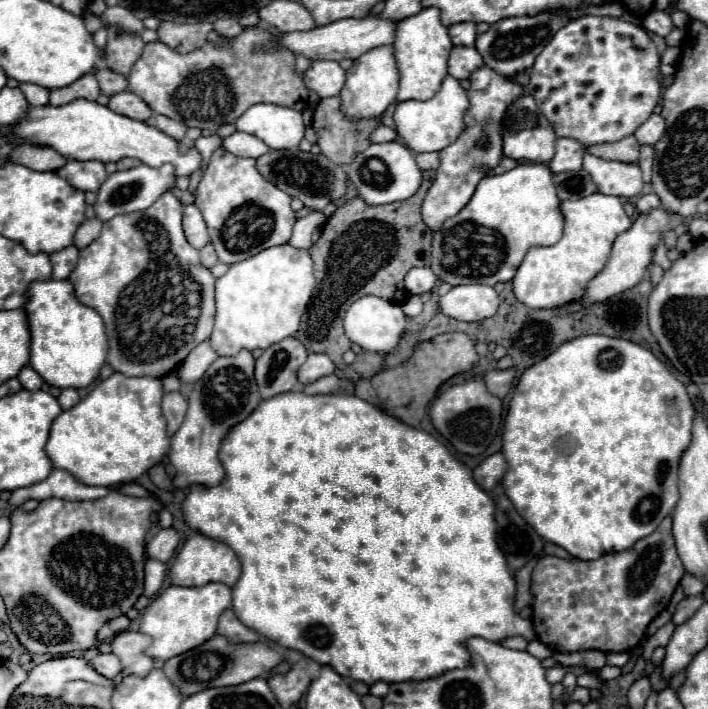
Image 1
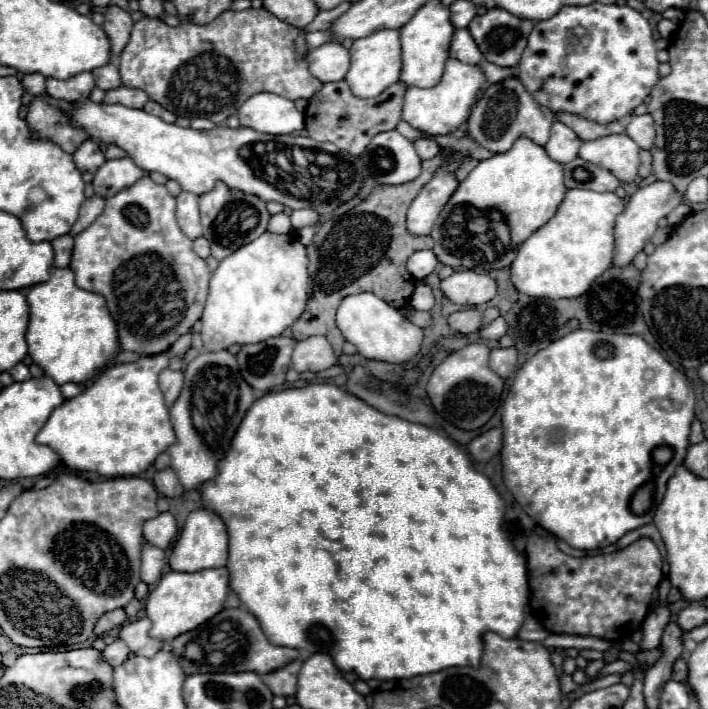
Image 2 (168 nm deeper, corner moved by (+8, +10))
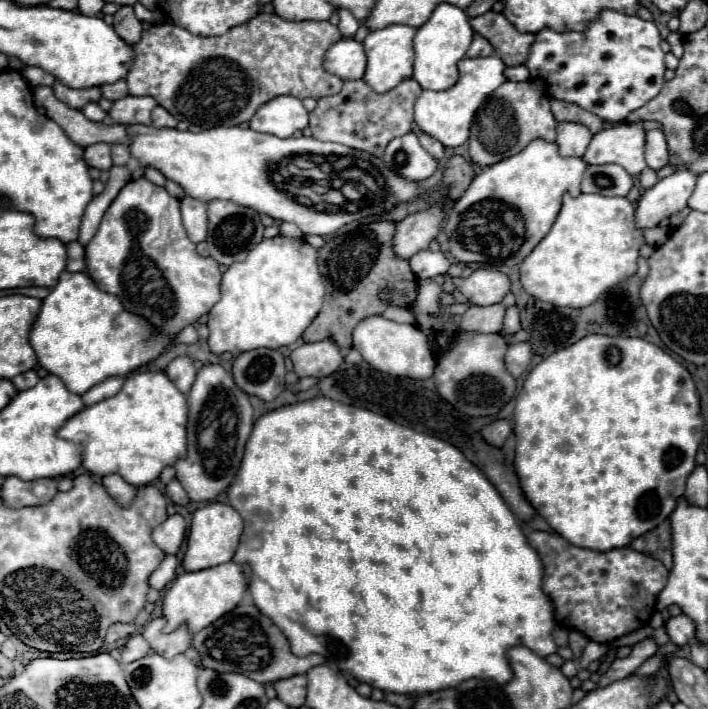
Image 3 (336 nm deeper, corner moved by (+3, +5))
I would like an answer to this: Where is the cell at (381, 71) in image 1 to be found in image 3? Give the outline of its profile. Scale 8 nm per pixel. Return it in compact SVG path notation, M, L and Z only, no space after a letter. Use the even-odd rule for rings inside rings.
M386 26L382 30L374 30L364 38L364 52L368 58L368 66L364 72L364 82L378 94L384 94L386 90L392 90L398 86L402 80L412 78L412 60L414 60L414 50L412 50L412 38L416 34L416 28L412 26Z

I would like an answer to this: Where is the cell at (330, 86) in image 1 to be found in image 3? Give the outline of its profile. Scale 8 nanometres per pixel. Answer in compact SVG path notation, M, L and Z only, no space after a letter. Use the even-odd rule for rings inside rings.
M342 38L332 44L324 56L324 70L340 80L358 80L366 70L366 56L360 42L354 38Z

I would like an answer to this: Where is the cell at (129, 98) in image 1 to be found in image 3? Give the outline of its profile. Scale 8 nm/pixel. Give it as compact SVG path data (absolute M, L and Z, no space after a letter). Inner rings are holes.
M126 96L116 100L108 114L116 124L150 124L150 112L154 106L156 102L150 96Z

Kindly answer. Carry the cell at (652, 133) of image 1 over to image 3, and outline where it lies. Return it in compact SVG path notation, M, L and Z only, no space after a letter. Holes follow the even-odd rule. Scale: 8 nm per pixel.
M662 130L646 132L646 164L652 170L660 170L668 164L668 148Z

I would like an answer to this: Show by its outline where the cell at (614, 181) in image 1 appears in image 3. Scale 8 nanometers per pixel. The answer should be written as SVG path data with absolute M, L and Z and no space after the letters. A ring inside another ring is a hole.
M620 124L620 126L612 126L608 130L602 130L598 134L594 134L586 154L582 156L582 160L586 164L594 164L594 162L602 162L602 164L618 164L622 166L628 174L640 174L646 168L646 160L644 160L644 128L640 124Z

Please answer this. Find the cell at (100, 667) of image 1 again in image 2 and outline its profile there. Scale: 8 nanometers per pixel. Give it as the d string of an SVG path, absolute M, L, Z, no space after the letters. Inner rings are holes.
M115 639L113 643L109 643L105 647L105 651L103 651L105 661L109 661L109 665L113 665L113 667L121 665L129 655L131 655L131 651L129 651L129 647L121 639Z

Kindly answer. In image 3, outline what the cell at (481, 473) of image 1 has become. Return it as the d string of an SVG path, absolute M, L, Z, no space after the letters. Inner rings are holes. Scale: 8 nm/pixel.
M494 420L494 422L490 422L488 426L484 426L480 434L482 434L482 438L486 438L486 442L490 442L492 446L502 448L502 444L506 442L506 438L508 438L510 432L512 432L510 420Z

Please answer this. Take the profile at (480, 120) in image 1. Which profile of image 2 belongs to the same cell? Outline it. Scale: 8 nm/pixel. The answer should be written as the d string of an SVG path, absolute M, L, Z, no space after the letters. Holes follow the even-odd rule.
M453 153L445 169L441 169L441 173L437 173L437 177L433 177L433 181L429 181L411 203L407 211L407 231L411 235L419 237L431 233L431 227L435 225L441 209L459 185L455 179L455 169L459 167L461 157L461 153Z

